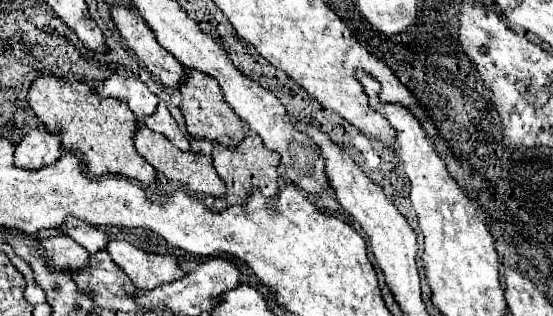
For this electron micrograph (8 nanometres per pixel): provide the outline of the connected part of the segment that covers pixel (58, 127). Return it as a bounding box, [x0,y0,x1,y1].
[26,76,156,184]

